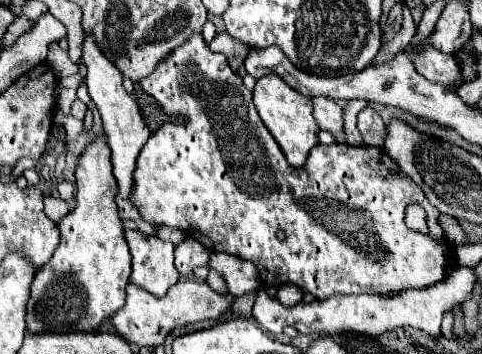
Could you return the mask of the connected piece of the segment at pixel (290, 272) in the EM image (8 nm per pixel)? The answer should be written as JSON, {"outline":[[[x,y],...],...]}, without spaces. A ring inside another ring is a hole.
{"outline":[[[191,36],[191,40],[187,40],[187,44],[179,46],[175,52],[171,52],[171,56],[163,64],[159,64],[159,68],[155,68],[155,72],[151,76],[147,76],[145,80],[141,80],[139,84],[149,96],[153,96],[157,100],[157,104],[163,108],[163,112],[167,116],[167,122],[161,128],[157,128],[151,134],[151,138],[147,140],[147,144],[143,146],[143,152],[139,154],[139,164],[135,170],[133,202],[143,220],[179,228],[179,230],[187,232],[191,238],[195,238],[197,242],[201,242],[211,252],[227,252],[231,256],[253,262],[259,268],[259,280],[263,286],[267,284],[267,286],[279,288],[283,284],[295,284],[297,288],[303,288],[303,292],[315,296],[317,300],[325,300],[325,298],[329,298],[329,294],[361,294],[361,292],[371,292],[371,294],[375,292],[381,296],[391,296],[397,292],[405,292],[409,288],[417,288],[417,290],[429,288],[447,278],[447,272],[449,272],[455,256],[451,254],[451,246],[439,224],[439,210],[435,206],[431,206],[431,202],[423,196],[423,190],[417,184],[413,184],[407,176],[403,176],[399,166],[387,156],[387,152],[383,148],[349,146],[349,144],[337,144],[337,142],[331,146],[317,144],[311,150],[307,164],[303,168],[291,168],[287,164],[283,152],[279,150],[275,138],[271,136],[271,132],[267,132],[265,124],[259,120],[259,114],[251,100],[251,92],[243,86],[243,80],[237,76],[237,72],[231,70],[229,62],[223,54],[215,54],[209,50],[209,46],[203,42],[201,36]],[[409,204],[421,204],[425,208],[429,234],[419,234],[419,232],[407,230],[403,218],[405,218],[405,208]],[[279,230],[283,230],[287,234],[285,242],[277,240],[275,234]]]}

